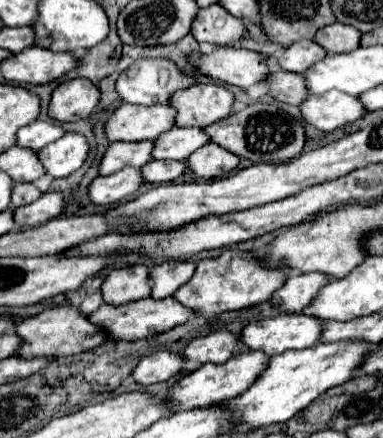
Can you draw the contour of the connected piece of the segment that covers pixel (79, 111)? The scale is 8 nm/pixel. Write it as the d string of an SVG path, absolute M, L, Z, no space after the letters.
M82 77L64 81L54 89L50 97L48 117L58 123L84 119L98 105L98 99L100 99L98 87L92 81Z

